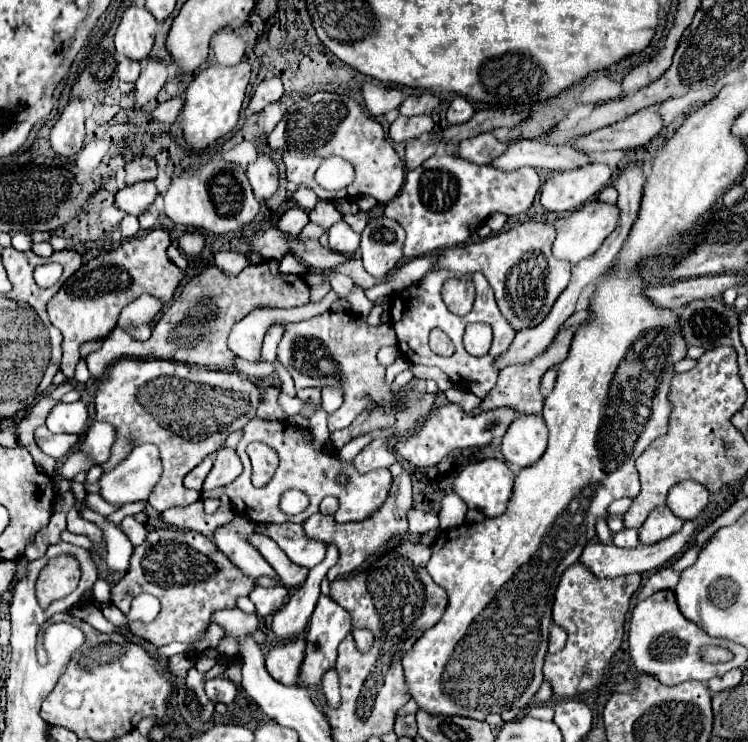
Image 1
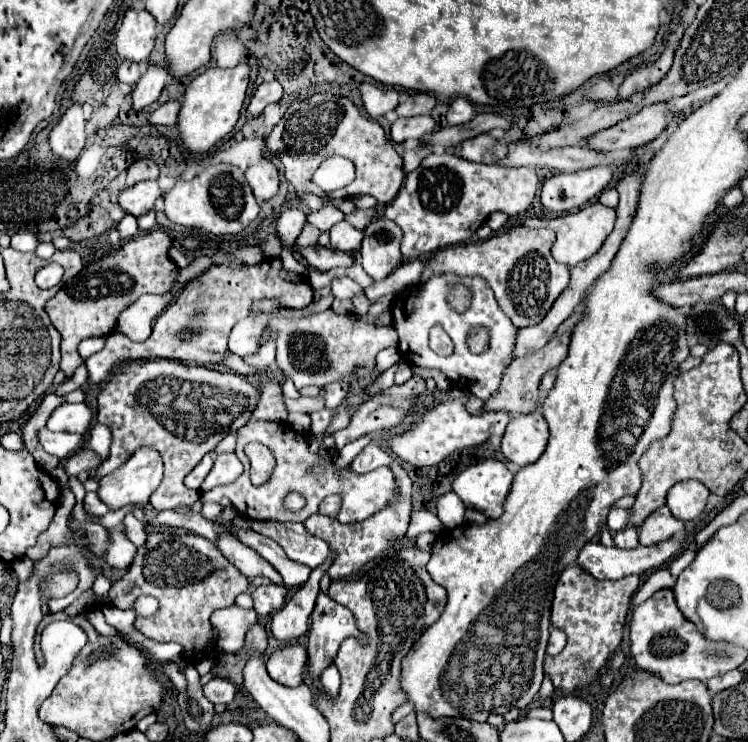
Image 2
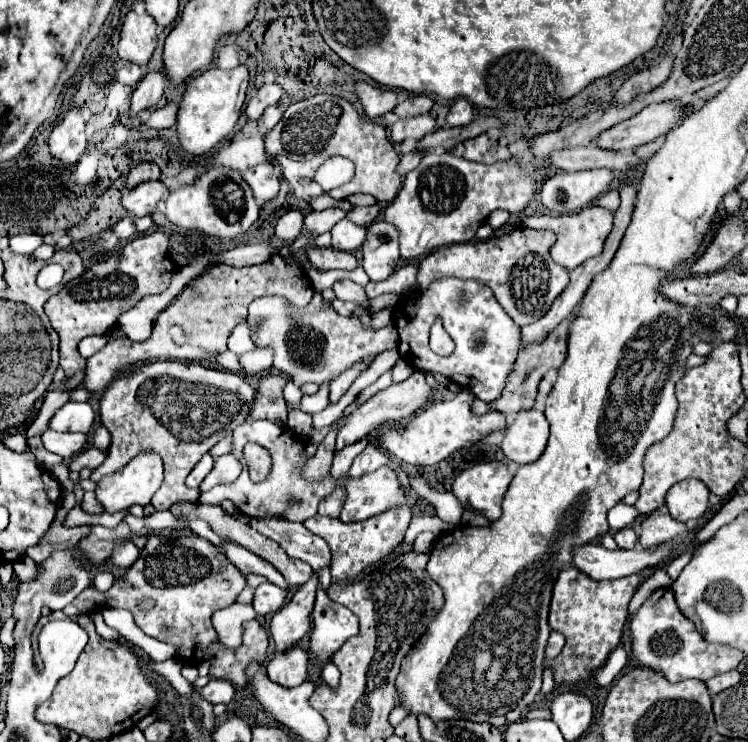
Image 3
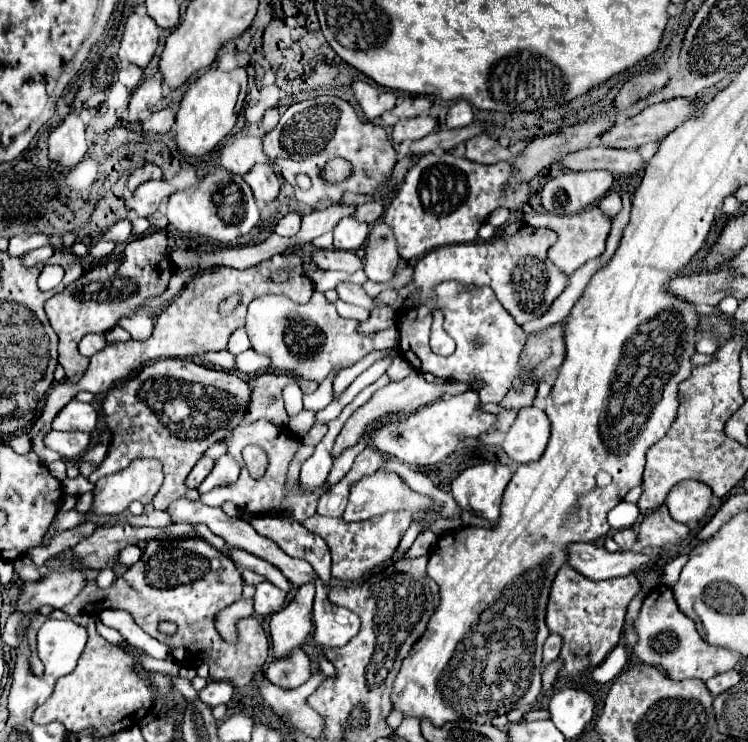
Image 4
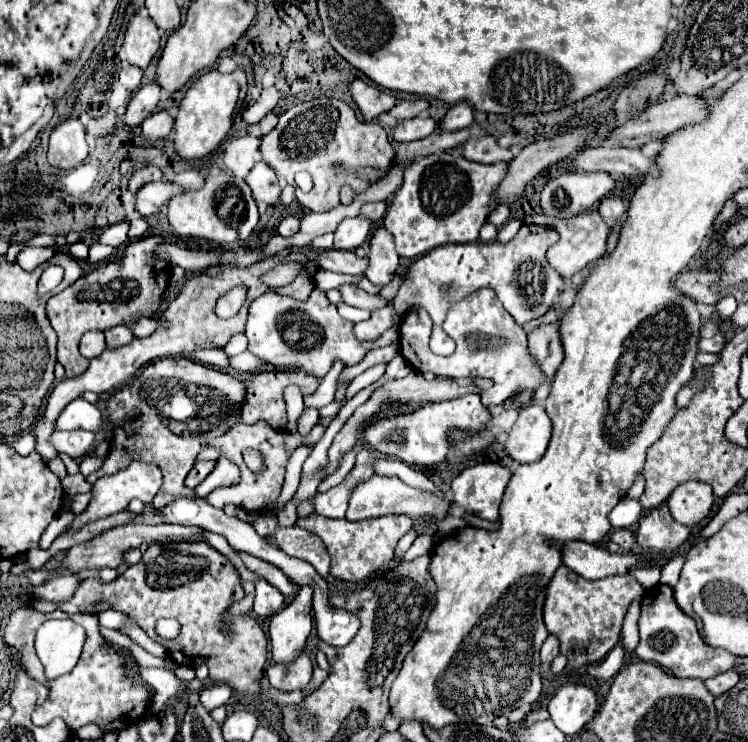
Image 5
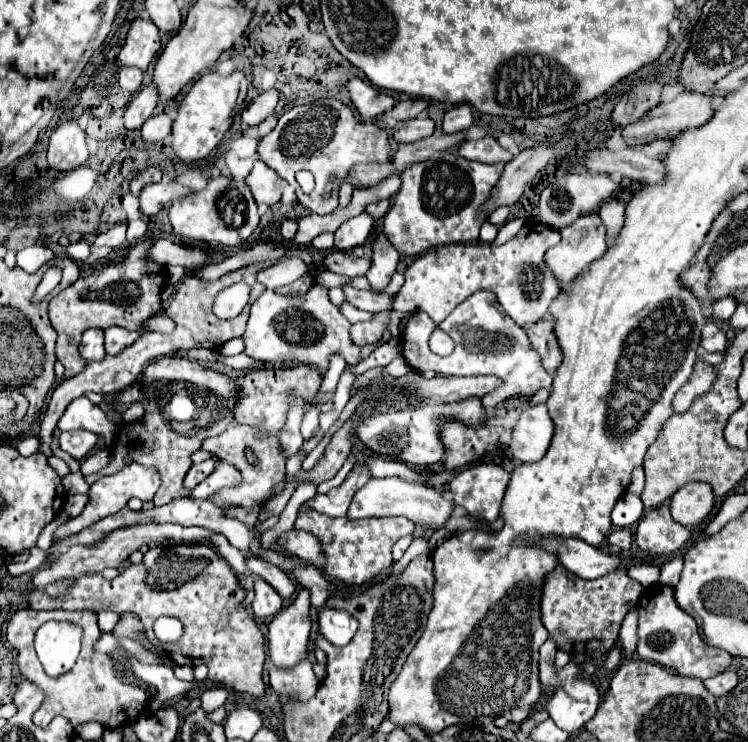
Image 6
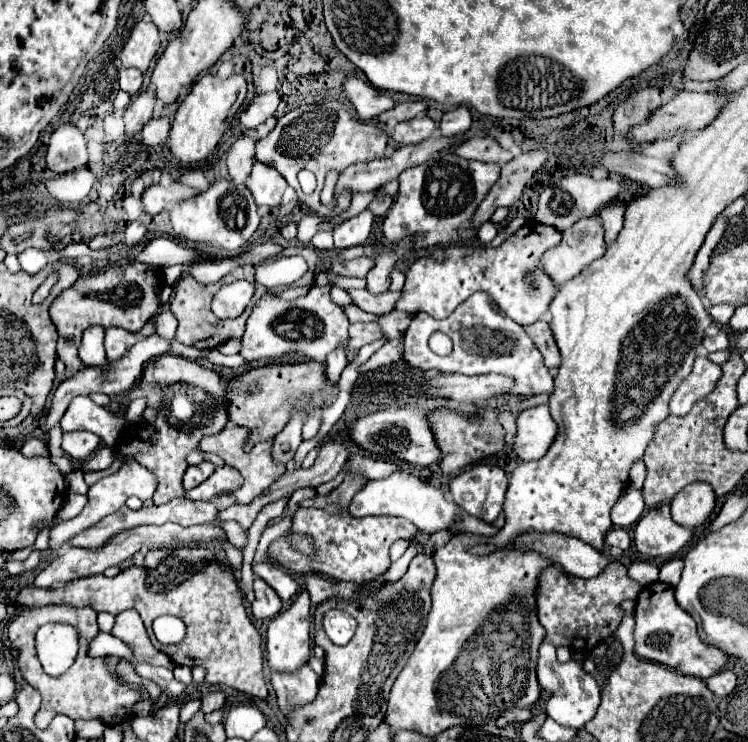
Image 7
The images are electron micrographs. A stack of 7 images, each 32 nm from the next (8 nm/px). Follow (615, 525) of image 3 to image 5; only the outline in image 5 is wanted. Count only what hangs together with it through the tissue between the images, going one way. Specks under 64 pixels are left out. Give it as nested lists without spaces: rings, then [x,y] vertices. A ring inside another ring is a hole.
[[[624,496],[610,512],[610,522],[612,522],[612,528],[630,528],[634,522],[638,522],[640,516],[642,516],[640,500]]]

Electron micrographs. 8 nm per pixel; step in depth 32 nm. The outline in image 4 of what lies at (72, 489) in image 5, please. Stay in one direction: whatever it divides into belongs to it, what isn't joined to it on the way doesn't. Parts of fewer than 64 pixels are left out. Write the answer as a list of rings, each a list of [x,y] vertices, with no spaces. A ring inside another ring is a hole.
[[[84,476],[66,478],[66,480],[62,482],[62,486],[64,486],[64,492],[66,492],[66,494],[84,494],[84,492],[88,492],[88,490],[94,488],[94,484],[90,484]]]

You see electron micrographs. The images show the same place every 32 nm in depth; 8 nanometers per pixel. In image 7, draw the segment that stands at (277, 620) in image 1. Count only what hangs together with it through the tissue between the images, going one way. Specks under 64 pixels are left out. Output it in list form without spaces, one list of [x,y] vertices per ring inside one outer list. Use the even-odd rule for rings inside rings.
[[[302,592],[290,608],[274,616],[266,630],[266,660],[276,672],[296,672],[310,658],[310,594]]]

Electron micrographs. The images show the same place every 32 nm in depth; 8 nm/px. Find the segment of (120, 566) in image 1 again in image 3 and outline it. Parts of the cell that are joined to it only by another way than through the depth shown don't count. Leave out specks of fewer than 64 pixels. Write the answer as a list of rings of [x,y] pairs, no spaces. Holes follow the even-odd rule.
[[[122,542],[114,548],[110,562],[116,566],[122,566],[122,568],[130,568],[138,556],[140,556],[140,550],[132,542]]]

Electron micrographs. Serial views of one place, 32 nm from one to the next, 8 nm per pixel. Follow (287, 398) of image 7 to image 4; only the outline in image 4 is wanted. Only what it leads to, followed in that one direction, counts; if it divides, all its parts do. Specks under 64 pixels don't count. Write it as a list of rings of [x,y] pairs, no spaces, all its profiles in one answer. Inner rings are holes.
[[[260,374],[256,380],[250,384],[250,408],[246,412],[246,420],[268,420],[274,426],[284,428],[286,426],[286,410],[284,410],[284,400],[282,400],[282,390],[286,384],[296,382],[304,394],[310,394],[316,390],[316,382],[296,378],[292,374]]]

